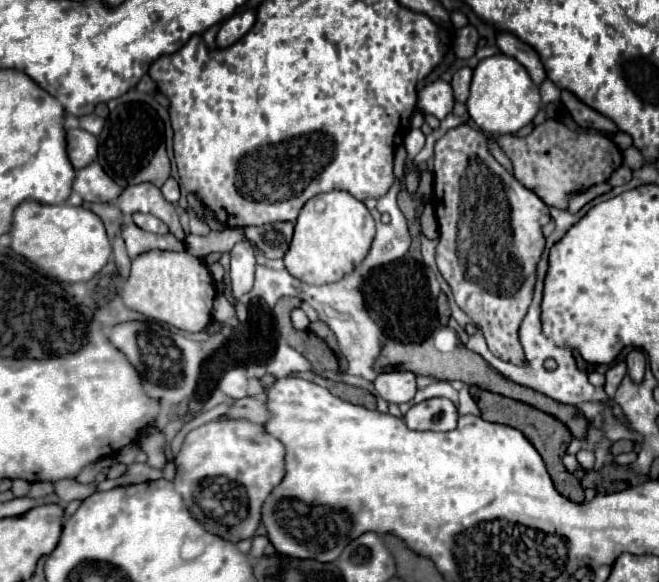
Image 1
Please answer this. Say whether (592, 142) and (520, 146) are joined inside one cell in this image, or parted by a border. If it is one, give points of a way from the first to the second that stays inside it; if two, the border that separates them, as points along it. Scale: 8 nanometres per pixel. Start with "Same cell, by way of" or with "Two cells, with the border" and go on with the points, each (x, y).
Same cell, by way of (549, 168), (523, 154)

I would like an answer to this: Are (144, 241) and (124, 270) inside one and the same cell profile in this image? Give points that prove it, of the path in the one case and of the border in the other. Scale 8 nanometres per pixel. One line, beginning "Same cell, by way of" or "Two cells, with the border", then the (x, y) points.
Two cells, with the border (121, 236), (125, 241), (125, 246), (128, 255), (130, 256), (130, 259), (133, 260)

